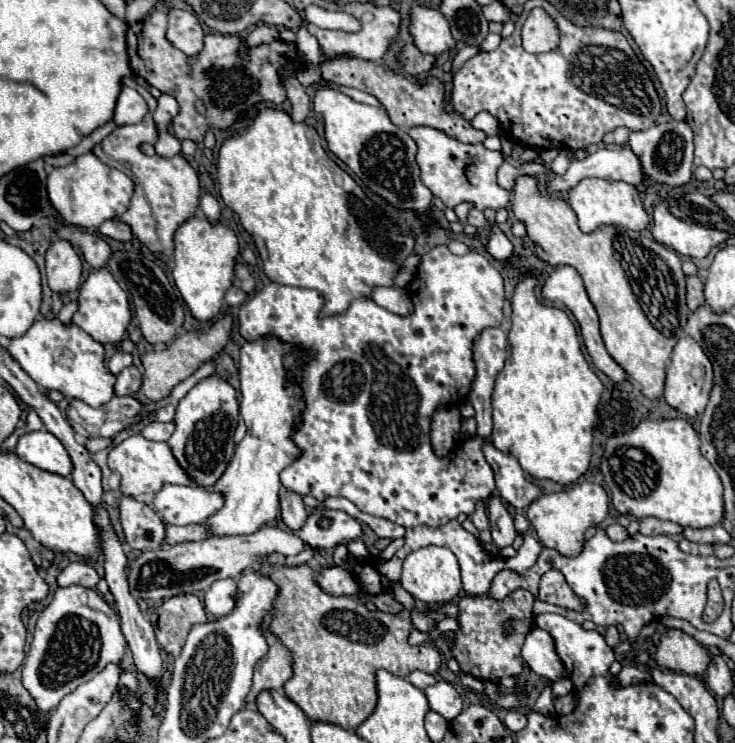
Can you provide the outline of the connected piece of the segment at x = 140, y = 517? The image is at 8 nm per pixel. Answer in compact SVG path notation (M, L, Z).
M122 495L118 509L126 543L134 551L150 551L164 545L164 523L148 505Z

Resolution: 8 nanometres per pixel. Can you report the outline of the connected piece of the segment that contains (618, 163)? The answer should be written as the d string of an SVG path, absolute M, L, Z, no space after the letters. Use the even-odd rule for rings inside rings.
M598 149L588 155L584 161L572 161L564 175L554 175L548 183L550 191L568 191L584 177L602 177L608 181L626 181L632 185L644 183L646 175L642 175L642 163L638 163L638 155L624 149Z

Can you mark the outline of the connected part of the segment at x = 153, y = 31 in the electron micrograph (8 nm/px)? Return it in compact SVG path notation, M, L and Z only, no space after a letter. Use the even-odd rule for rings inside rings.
M158 9L142 21L132 23L128 29L128 55L134 75L146 79L152 87L178 101L180 113L174 117L174 129L178 139L202 141L208 125L214 129L228 129L238 119L240 111L258 107L262 105L262 101L280 105L286 99L280 69L286 63L294 63L296 67L300 67L294 45L284 41L272 41L268 45L250 49L250 55L246 55L246 51L242 49L244 43L240 43L238 37L214 33L204 37L204 49L200 55L188 57L172 43L168 43L168 39L164 37L166 25L168 19ZM198 97L206 101L206 115L200 115L194 107Z

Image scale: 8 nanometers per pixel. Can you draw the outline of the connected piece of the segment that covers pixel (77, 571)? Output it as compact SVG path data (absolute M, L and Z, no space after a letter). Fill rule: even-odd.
M72 563L58 577L58 585L60 587L66 587L66 585L74 585L76 583L76 585L84 585L84 587L94 589L98 581L100 581L100 575L88 563Z

